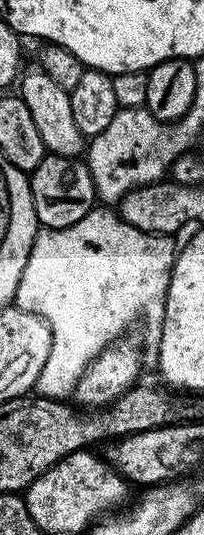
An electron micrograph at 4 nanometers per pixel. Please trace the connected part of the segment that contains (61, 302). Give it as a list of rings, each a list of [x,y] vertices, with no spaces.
[[[93,208],[88,215],[80,221],[75,221],[75,225],[64,227],[63,229],[41,229],[38,230],[31,253],[27,257],[27,265],[23,269],[23,277],[19,277],[19,285],[17,286],[16,306],[21,307],[25,311],[35,313],[39,318],[45,319],[47,325],[53,334],[51,341],[51,353],[47,353],[47,361],[43,365],[43,373],[39,373],[37,378],[37,386],[35,388],[38,396],[47,399],[56,399],[65,401],[70,398],[75,389],[75,385],[79,381],[79,377],[83,377],[83,373],[87,369],[87,365],[91,365],[91,361],[95,357],[99,357],[99,353],[103,353],[103,349],[110,343],[117,342],[126,334],[125,331],[129,327],[129,322],[144,309],[148,303],[164,300],[165,292],[169,290],[169,278],[173,276],[173,265],[179,250],[178,244],[175,242],[174,236],[171,235],[152,235],[151,233],[142,233],[139,229],[135,229],[135,225],[127,225],[127,221],[120,219],[120,216],[113,210]]]

